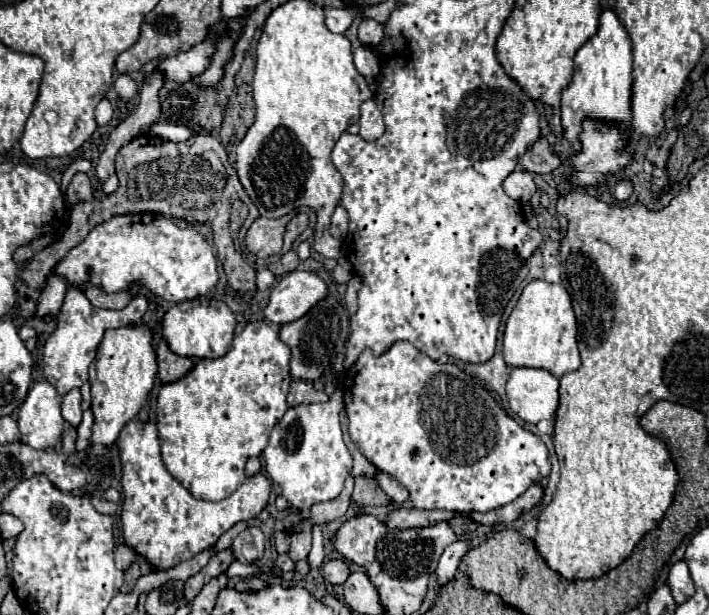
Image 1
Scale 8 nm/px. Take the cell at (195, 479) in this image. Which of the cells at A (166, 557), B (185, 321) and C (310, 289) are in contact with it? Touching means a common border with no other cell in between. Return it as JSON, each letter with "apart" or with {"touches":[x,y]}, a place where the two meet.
{"A":{"touches":[180,481]},"B":{"touches":[223,354]},"C":{"touches":[271,323]}}

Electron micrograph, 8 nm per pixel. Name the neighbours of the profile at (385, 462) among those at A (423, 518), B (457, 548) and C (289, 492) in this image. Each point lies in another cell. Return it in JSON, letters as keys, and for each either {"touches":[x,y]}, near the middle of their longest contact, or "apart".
{"A":{"touches":[431,509]},"B":"apart","C":{"touches":[343,398]}}

